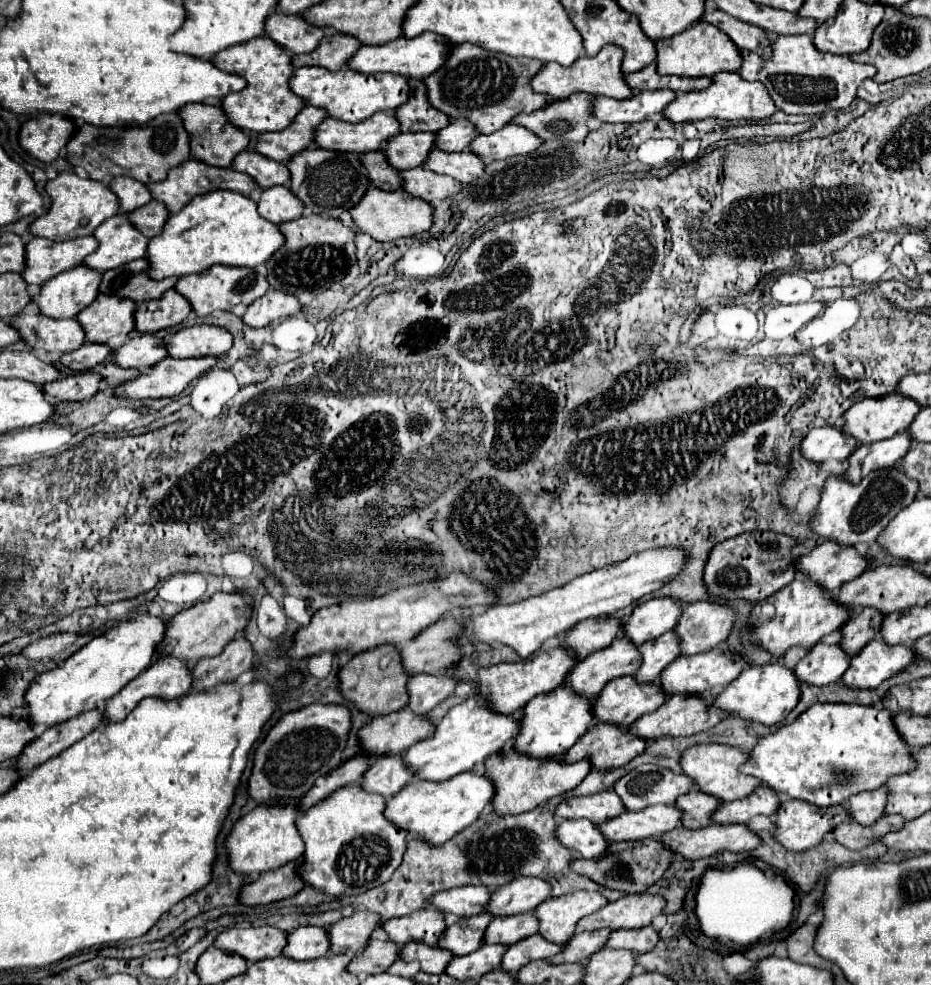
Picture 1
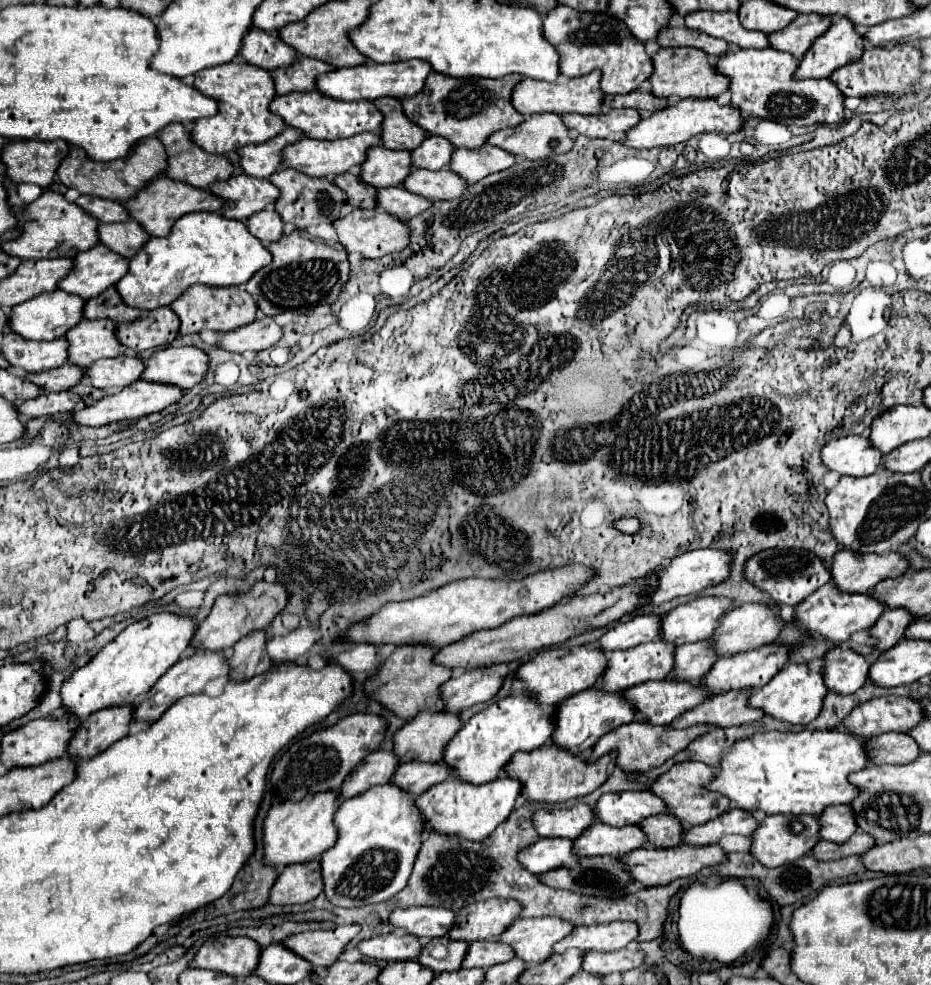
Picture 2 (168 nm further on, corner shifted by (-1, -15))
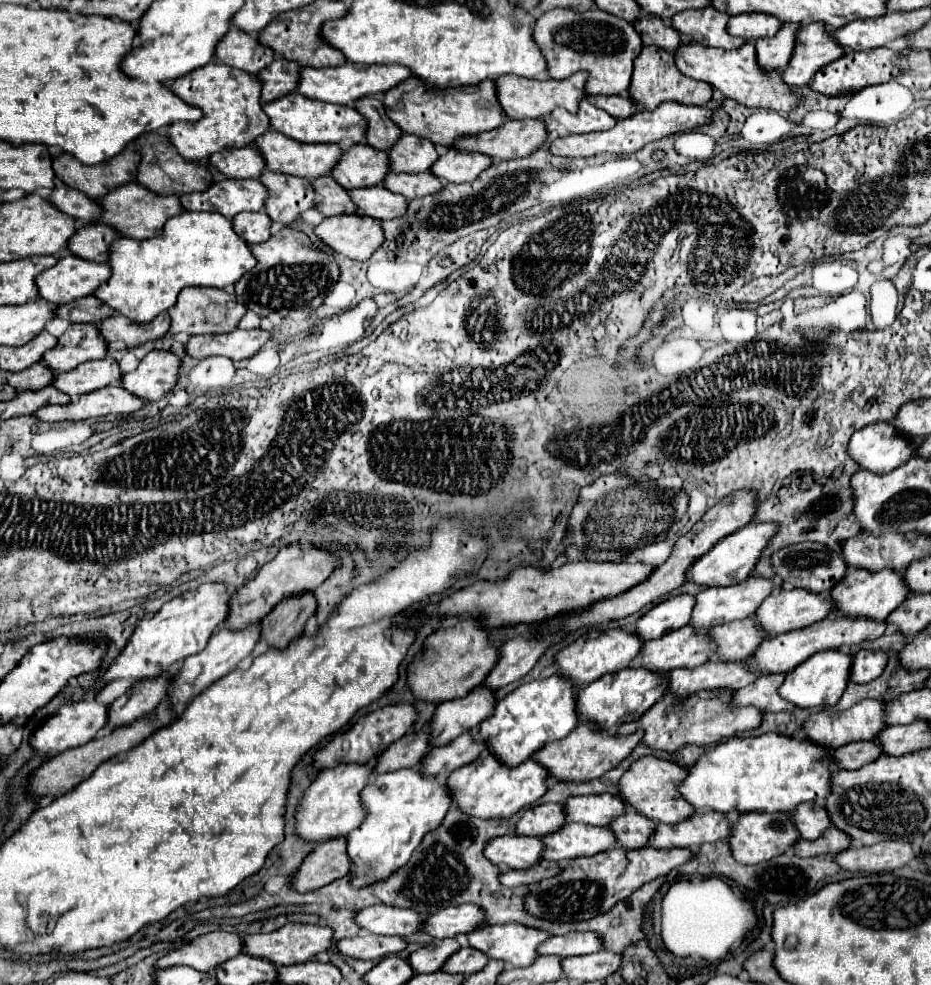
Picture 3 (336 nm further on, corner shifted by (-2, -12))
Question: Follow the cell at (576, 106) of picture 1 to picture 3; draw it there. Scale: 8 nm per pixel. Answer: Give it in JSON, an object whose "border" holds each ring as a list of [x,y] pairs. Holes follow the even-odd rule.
{"border":[[[507,119],[493,131],[459,137],[451,147],[459,151],[483,153],[491,159],[519,159],[531,155],[545,141],[547,131],[539,119]]]}

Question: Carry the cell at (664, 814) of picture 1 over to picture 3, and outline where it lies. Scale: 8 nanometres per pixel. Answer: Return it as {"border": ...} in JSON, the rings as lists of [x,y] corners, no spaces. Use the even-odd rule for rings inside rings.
{"border":[[[565,823],[559,831],[543,835],[541,841],[543,841],[541,859],[545,861],[587,857],[615,845],[615,837],[611,837],[609,829],[579,823]]]}

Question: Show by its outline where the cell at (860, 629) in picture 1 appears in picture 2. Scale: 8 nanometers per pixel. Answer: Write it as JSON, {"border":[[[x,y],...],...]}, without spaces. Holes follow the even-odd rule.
{"border":[[[886,608],[882,616],[878,618],[878,622],[868,632],[876,640],[876,648],[880,652],[886,652],[902,638],[902,632],[906,630],[906,624],[910,622],[912,622],[912,616],[906,616],[906,612],[902,612],[900,608],[898,610]]]}

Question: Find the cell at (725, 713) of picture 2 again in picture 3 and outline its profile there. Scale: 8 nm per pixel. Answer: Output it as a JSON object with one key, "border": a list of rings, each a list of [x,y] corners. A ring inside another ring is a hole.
{"border":[[[771,673],[759,677],[759,681],[735,691],[733,705],[735,707],[745,707],[745,705],[755,705],[763,711],[791,711],[795,705],[785,701],[777,689],[785,681],[785,673]]]}

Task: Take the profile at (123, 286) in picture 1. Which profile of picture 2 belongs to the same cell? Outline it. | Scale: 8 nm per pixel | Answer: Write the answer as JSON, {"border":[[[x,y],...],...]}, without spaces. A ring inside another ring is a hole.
{"border":[[[110,286],[96,298],[90,298],[86,302],[86,312],[84,312],[84,316],[90,320],[110,318],[114,322],[132,322],[132,320],[138,320],[142,314],[144,314],[142,310],[132,308],[122,300],[116,286]]]}

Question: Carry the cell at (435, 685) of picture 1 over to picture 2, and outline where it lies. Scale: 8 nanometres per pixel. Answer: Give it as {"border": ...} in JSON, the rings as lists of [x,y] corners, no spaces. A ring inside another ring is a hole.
{"border":[[[486,668],[468,670],[458,678],[450,678],[440,686],[444,710],[460,714],[478,702],[488,702],[496,696],[502,682],[504,678],[500,674],[490,674]]]}

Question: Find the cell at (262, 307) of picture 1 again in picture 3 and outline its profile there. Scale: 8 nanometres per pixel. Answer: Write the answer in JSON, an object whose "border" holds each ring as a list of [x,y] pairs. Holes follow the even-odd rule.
{"border":[[[235,329],[235,331],[223,333],[223,335],[189,337],[189,341],[185,343],[185,353],[189,353],[191,357],[197,357],[197,359],[223,355],[223,357],[229,357],[231,361],[243,361],[243,359],[255,355],[267,341],[269,341],[267,331]]]}

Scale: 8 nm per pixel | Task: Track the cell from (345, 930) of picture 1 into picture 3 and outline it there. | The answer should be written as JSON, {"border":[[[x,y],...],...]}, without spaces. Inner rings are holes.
{"border":[[[287,923],[277,931],[271,933],[259,933],[259,935],[243,935],[243,949],[241,953],[251,955],[251,957],[259,957],[259,959],[267,959],[275,965],[295,965],[295,963],[305,963],[307,959],[311,959],[313,955],[327,951],[327,947],[331,945],[331,937],[333,931],[323,927],[323,925],[303,925],[303,923]]]}

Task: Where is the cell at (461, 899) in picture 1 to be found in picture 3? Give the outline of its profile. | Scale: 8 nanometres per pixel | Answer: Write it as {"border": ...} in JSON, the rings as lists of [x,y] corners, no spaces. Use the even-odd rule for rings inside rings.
{"border":[[[387,905],[363,907],[355,915],[355,923],[375,935],[413,935],[415,929],[419,929],[419,921],[423,919],[417,917],[413,909],[395,909]]]}

